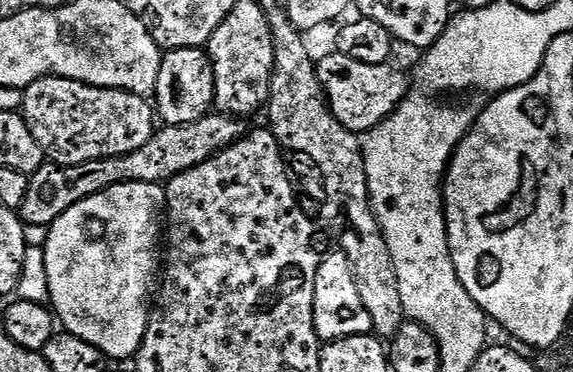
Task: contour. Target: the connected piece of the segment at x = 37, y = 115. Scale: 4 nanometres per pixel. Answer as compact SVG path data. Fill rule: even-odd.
M41 78L25 87L20 113L28 128L32 128L36 144L40 144L47 159L57 166L104 162L107 158L132 154L148 144L156 129L155 107L143 95L129 94L126 90L106 90L102 86L86 86L83 82L67 78Z

